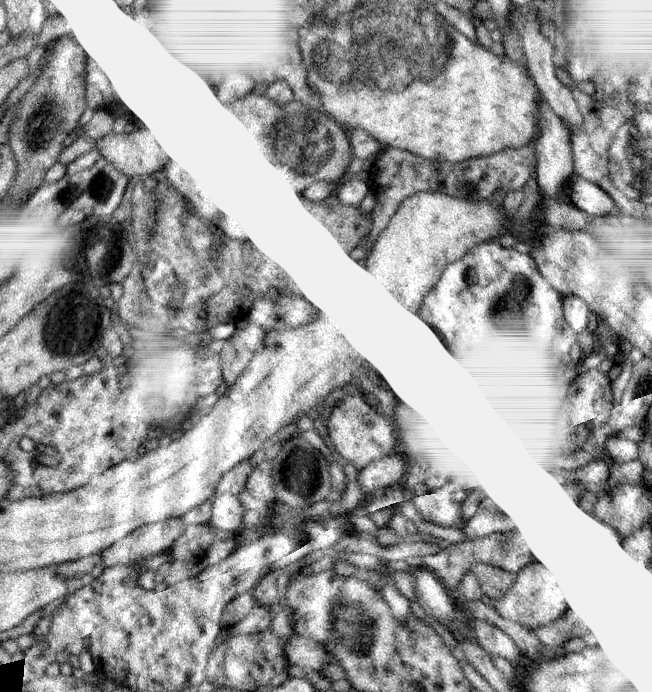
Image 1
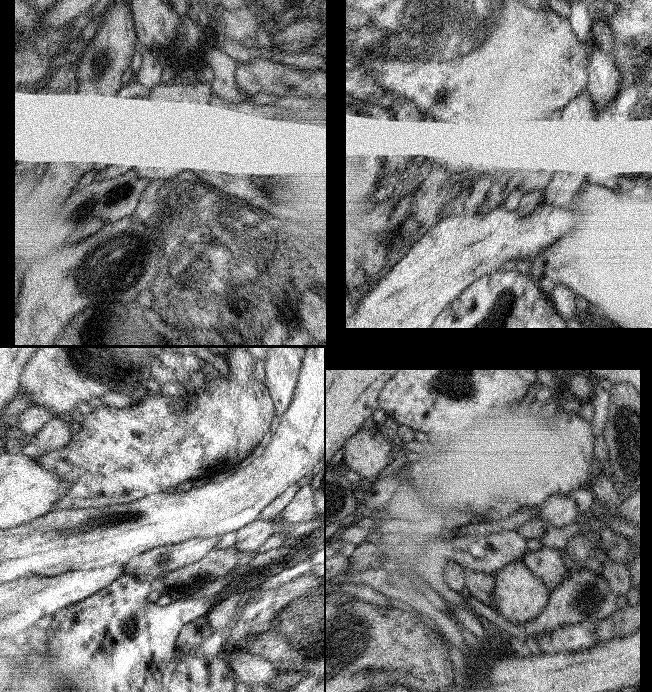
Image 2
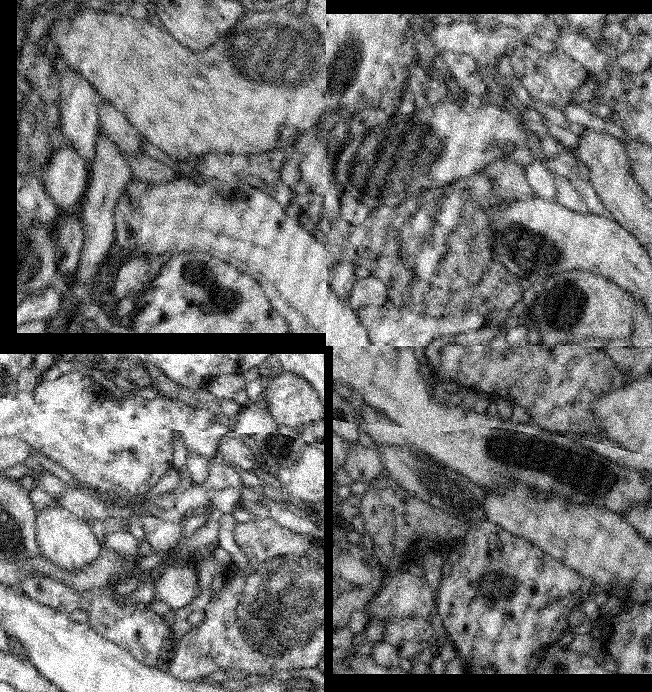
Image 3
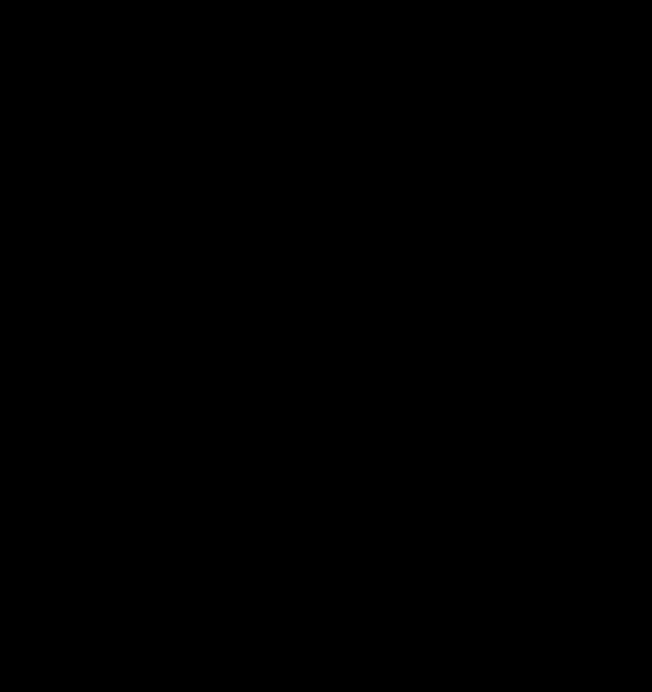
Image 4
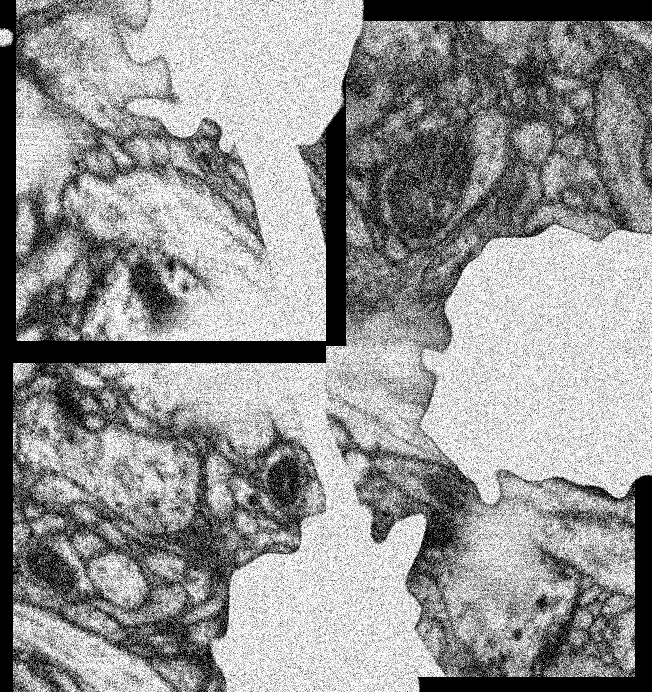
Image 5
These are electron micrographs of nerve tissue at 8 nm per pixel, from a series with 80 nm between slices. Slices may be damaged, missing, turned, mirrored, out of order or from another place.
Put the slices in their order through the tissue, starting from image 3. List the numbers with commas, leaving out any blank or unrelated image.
3, 5, 2, 1

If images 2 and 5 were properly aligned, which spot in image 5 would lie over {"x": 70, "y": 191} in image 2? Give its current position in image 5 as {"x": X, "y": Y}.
{"x": 608, "y": 164}

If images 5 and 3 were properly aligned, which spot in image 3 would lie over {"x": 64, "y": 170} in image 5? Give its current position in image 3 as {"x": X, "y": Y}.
{"x": 119, "y": 180}

